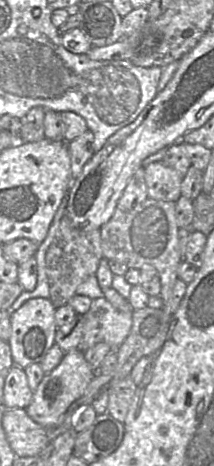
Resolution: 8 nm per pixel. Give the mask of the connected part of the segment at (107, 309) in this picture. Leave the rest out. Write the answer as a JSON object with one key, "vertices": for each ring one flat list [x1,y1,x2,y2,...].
{"vertices":[[105,296,95,298,90,309,83,314,83,335,77,349,85,352,100,342,117,349,129,335,131,327,131,312,119,311]]}

